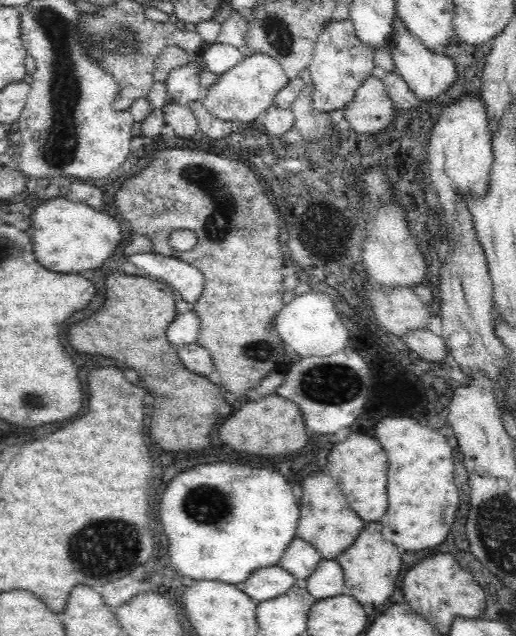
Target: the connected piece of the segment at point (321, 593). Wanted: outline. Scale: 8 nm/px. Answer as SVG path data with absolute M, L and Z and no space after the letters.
M321 559L310 577L306 579L306 589L317 600L346 593L343 569L336 560Z

